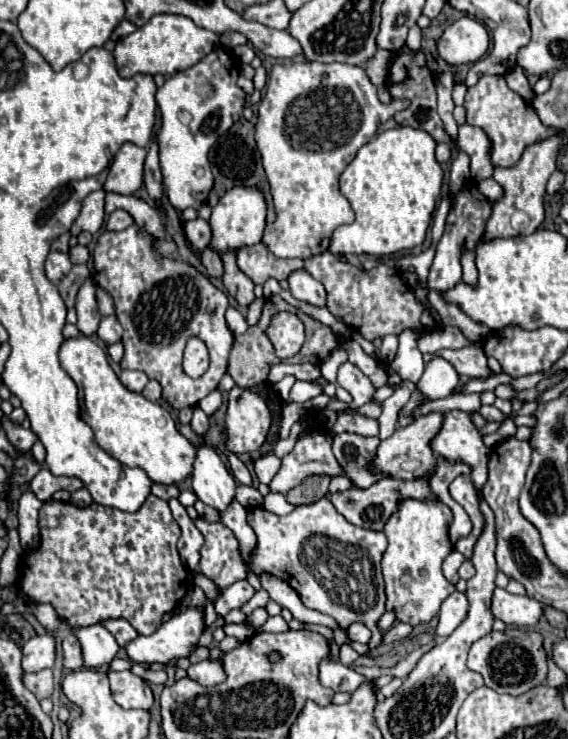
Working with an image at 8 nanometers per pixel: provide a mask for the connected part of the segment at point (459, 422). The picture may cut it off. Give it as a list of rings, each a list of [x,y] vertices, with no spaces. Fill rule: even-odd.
[[[452,410],[444,414],[440,434],[432,438],[432,450],[448,460],[458,460],[472,466],[472,482],[482,488],[488,480],[488,454],[478,430],[470,422],[470,414]]]

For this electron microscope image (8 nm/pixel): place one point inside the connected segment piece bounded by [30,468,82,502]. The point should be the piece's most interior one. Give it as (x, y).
(45, 484)

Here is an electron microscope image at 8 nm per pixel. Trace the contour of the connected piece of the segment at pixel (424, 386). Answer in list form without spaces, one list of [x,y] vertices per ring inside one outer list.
[[[436,358],[426,364],[424,376],[420,378],[420,382],[416,386],[430,400],[438,400],[438,398],[446,398],[448,394],[452,394],[458,384],[460,384],[458,374],[450,366],[450,362],[446,362],[444,358]]]

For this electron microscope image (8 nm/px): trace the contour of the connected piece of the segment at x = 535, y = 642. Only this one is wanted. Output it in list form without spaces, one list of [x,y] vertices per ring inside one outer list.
[[[506,628],[504,632],[490,632],[472,644],[468,654],[468,668],[484,678],[484,684],[498,694],[520,696],[540,684],[548,674],[548,658],[544,650],[544,636],[536,630]]]

